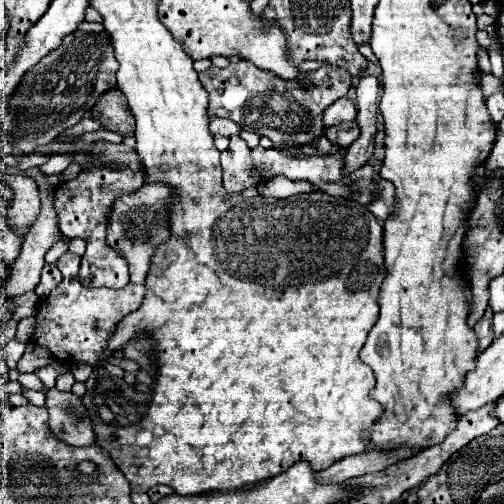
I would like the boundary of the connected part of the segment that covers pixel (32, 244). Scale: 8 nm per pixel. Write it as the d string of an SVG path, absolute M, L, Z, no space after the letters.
M41 178L41 182L37 182L37 184L39 184L39 192L41 192L41 212L39 212L37 220L31 224L31 228L27 230L25 240L23 240L23 248L21 248L21 254L19 254L19 260L15 260L9 276L3 282L5 294L9 294L9 296L19 296L19 294L35 290L35 286L39 284L41 268L45 264L45 260L43 260L45 252L61 238L59 224L55 220L55 206L53 206L53 192L55 192L55 188L45 178Z

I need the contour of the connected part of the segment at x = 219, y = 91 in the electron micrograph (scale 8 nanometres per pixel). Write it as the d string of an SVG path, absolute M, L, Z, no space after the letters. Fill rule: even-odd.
M237 62L227 68L215 68L199 74L199 82L209 94L209 118L231 118L243 130L257 132L267 136L275 146L283 142L297 142L297 144L311 144L313 138L323 134L321 114L327 106L335 100L343 98L351 86L351 74L337 66L323 66L311 72L317 86L303 86L297 82L285 82L271 72L259 70L251 62ZM313 94L313 96L311 96Z

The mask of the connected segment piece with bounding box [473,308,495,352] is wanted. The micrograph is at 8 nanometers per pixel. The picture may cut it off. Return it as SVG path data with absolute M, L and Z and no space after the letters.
M491 308L485 310L483 318L475 324L475 336L477 336L477 342L479 342L479 352L483 352L491 342L493 342L493 332L491 332L491 318L493 318L493 312Z

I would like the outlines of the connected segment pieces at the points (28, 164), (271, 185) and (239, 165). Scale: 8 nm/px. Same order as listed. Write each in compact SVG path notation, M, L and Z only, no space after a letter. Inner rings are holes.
M39 153L29 154L23 156L22 160L18 162L18 168L21 171L25 171L28 168L38 167L47 161L47 157Z
M273 178L271 182L261 182L257 186L257 190L262 197L279 200L285 199L287 196L311 192L313 184L309 184L309 182L295 182L295 180L287 180L287 178Z
M231 136L229 148L221 152L223 166L223 188L227 192L241 192L253 188L261 182L259 176L253 176L253 164L249 156L249 146L241 136Z

